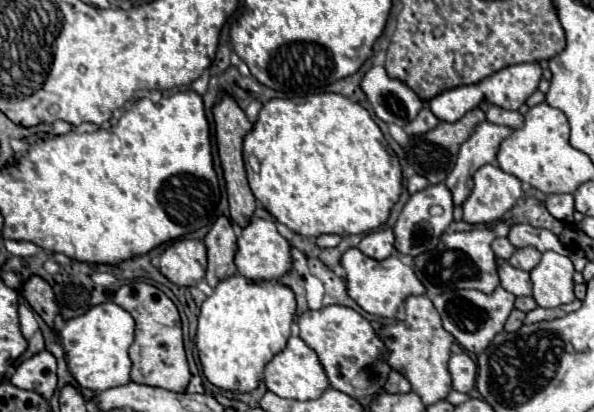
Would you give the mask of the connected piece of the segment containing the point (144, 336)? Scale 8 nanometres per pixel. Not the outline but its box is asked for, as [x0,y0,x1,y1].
[114,281,192,393]

